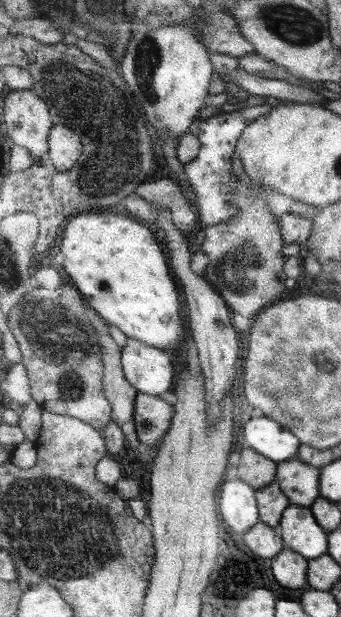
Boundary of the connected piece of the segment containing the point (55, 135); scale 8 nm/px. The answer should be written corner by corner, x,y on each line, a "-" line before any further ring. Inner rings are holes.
62,124
52,128
49,144
50,159
58,172
70,171
84,153
83,137

